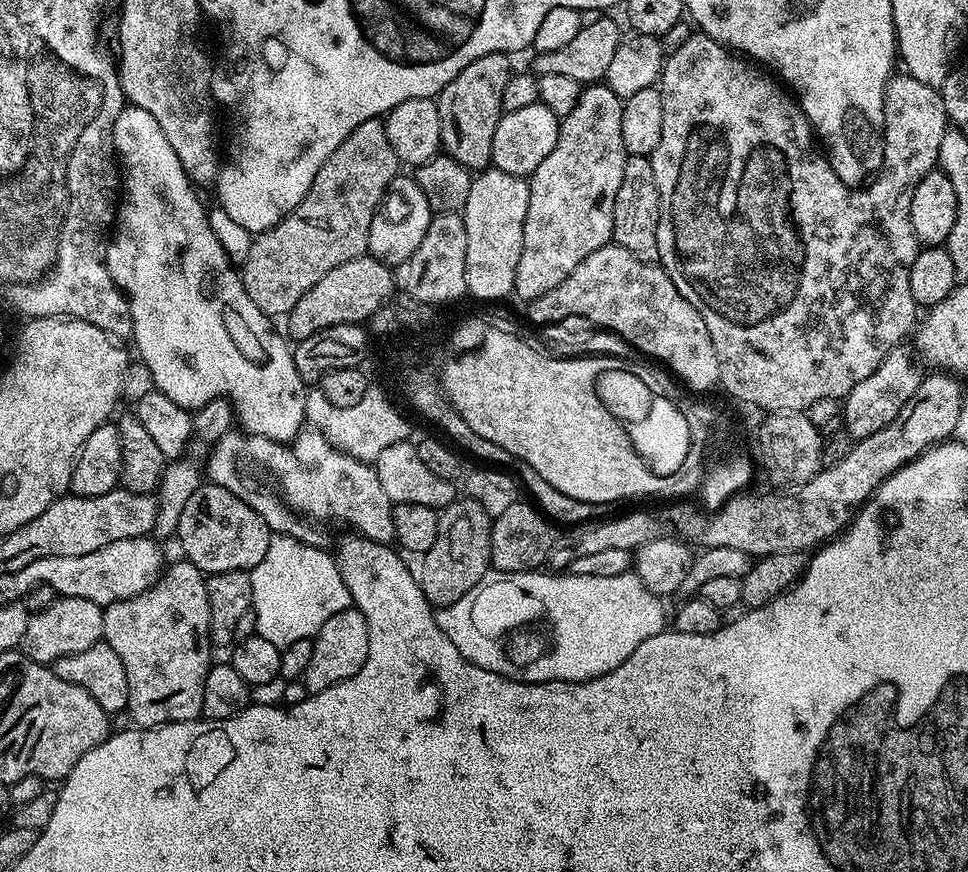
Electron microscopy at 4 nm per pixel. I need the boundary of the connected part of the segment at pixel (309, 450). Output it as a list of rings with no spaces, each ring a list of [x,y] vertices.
[[[231,430],[226,435],[221,436],[218,441],[213,443],[211,447],[210,460],[208,462],[208,470],[206,466],[206,474],[209,481],[213,484],[218,484],[224,489],[228,489],[230,494],[234,494],[242,502],[246,502],[251,508],[259,509],[260,504],[264,504],[268,499],[271,498],[272,492],[293,512],[296,517],[292,520],[292,528],[290,528],[290,534],[296,540],[303,540],[305,544],[319,545],[320,539],[323,538],[324,532],[320,529],[320,524],[328,524],[333,520],[336,524],[345,524],[348,530],[353,533],[366,537],[367,540],[373,540],[379,544],[391,545],[396,538],[396,531],[394,530],[394,518],[392,517],[392,509],[394,507],[393,502],[390,498],[386,498],[386,490],[382,490],[382,482],[378,482],[378,474],[376,473],[375,467],[371,463],[354,458],[350,454],[346,454],[342,450],[338,450],[333,444],[329,442],[324,435],[315,430],[301,430],[296,439],[291,443],[280,444],[277,440],[271,440],[265,436],[254,436],[243,430]]]

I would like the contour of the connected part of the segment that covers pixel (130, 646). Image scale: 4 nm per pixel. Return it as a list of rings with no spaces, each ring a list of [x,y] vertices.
[[[187,560],[169,563],[151,588],[129,600],[115,600],[104,608],[103,643],[118,654],[126,669],[128,687],[127,711],[132,712],[131,723],[138,728],[157,728],[163,724],[198,720],[202,716],[202,690],[206,674],[214,663],[212,635],[210,634],[210,602],[205,573]]]

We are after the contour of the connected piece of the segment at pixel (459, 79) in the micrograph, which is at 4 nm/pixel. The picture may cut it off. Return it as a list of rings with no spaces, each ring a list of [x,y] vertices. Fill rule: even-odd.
[[[503,52],[486,54],[462,70],[440,91],[436,100],[442,122],[440,142],[443,151],[470,170],[483,170],[492,164],[494,130],[503,111],[502,92],[510,75],[509,57]]]

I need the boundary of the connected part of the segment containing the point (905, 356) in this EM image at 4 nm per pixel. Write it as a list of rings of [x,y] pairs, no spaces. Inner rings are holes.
[[[904,347],[892,348],[890,354],[882,358],[878,370],[874,370],[870,378],[862,378],[862,382],[858,382],[858,386],[854,386],[854,390],[850,390],[850,394],[844,397],[842,401],[844,424],[848,427],[852,438],[869,436],[882,430],[884,426],[894,422],[898,410],[902,410],[902,406],[906,406],[906,402],[914,398],[914,390],[918,390],[922,372],[916,369],[917,361],[914,359],[913,349]],[[912,356],[914,361],[912,361]]]

